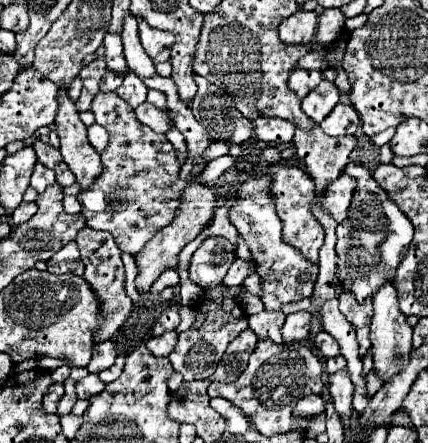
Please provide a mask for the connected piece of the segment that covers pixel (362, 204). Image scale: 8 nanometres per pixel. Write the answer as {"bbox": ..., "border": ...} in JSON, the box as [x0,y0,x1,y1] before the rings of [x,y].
{"bbox":[336,161,412,299],"border":[[[350,161],[344,167],[344,173],[356,179],[356,189],[352,195],[352,203],[348,209],[348,217],[338,223],[336,235],[336,253],[338,253],[338,279],[344,279],[352,291],[356,291],[358,299],[366,299],[376,293],[376,287],[384,283],[384,279],[394,279],[396,267],[408,243],[412,241],[412,221],[398,207],[396,201],[376,183],[372,173],[362,165]]]}

